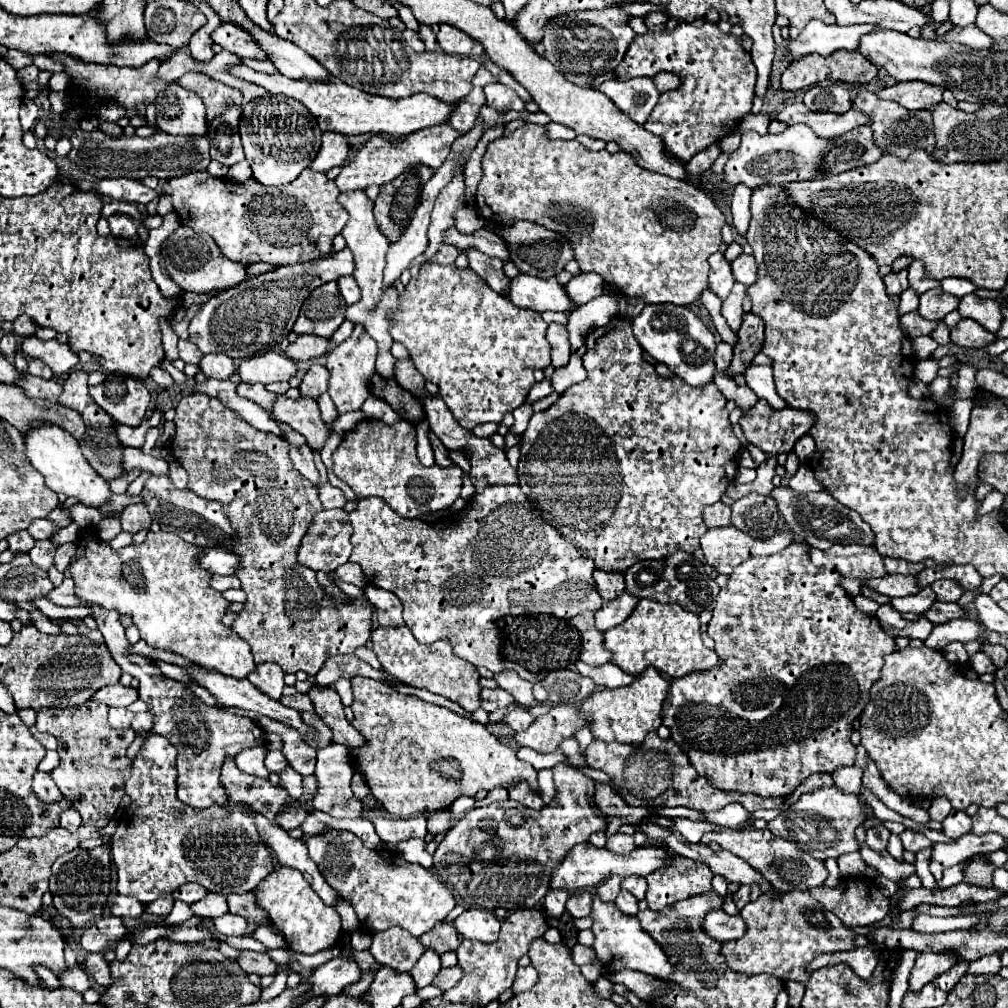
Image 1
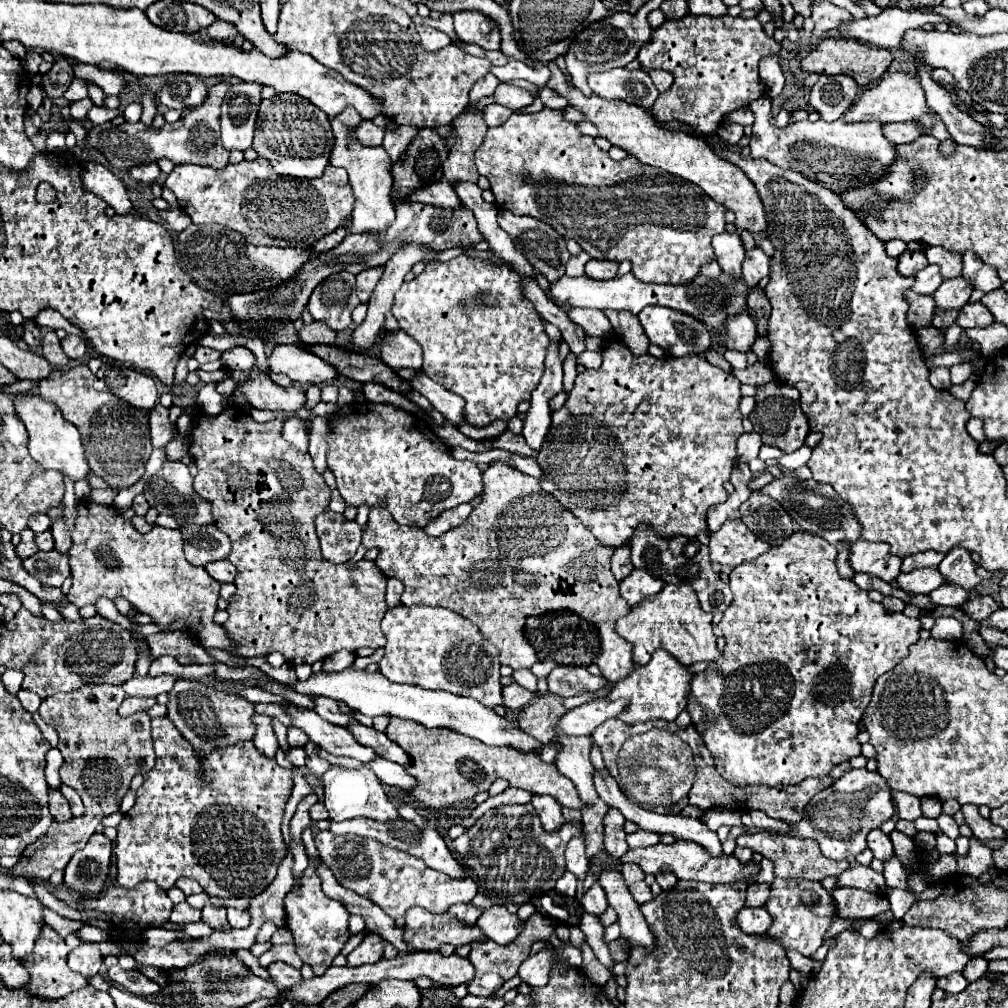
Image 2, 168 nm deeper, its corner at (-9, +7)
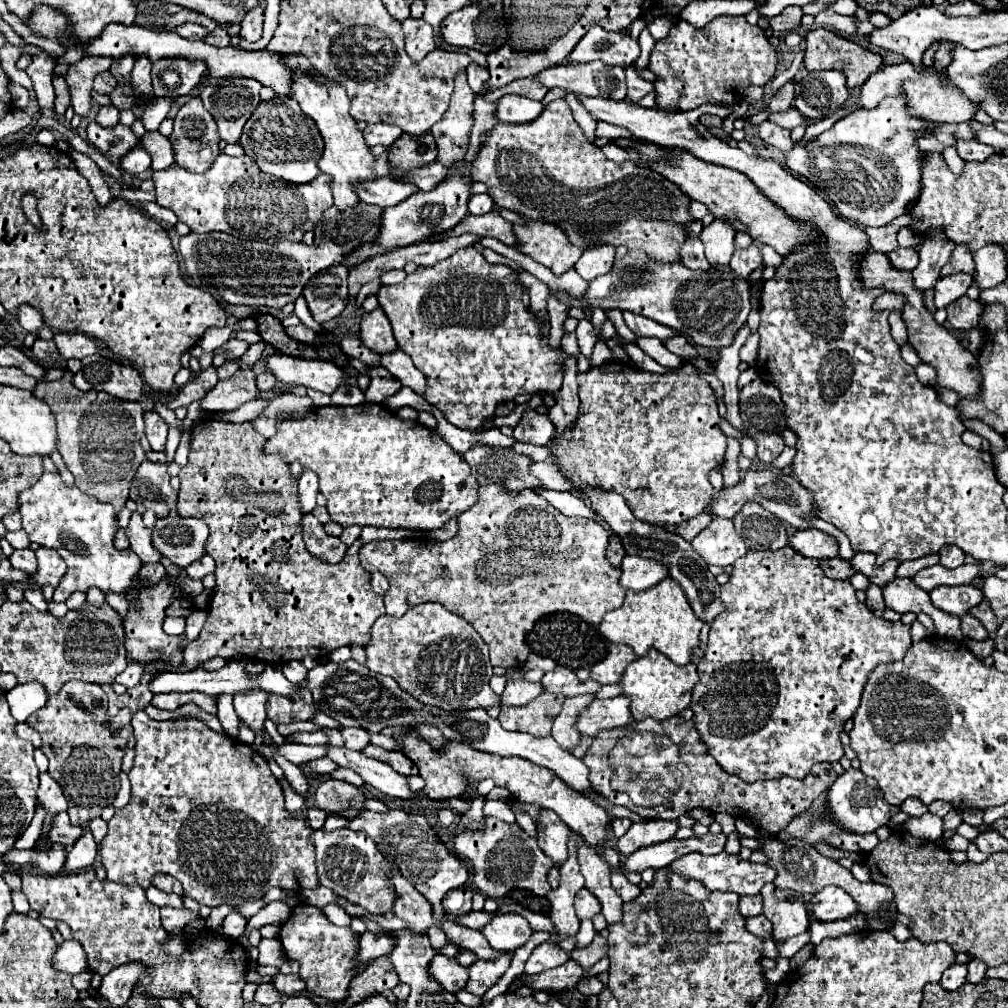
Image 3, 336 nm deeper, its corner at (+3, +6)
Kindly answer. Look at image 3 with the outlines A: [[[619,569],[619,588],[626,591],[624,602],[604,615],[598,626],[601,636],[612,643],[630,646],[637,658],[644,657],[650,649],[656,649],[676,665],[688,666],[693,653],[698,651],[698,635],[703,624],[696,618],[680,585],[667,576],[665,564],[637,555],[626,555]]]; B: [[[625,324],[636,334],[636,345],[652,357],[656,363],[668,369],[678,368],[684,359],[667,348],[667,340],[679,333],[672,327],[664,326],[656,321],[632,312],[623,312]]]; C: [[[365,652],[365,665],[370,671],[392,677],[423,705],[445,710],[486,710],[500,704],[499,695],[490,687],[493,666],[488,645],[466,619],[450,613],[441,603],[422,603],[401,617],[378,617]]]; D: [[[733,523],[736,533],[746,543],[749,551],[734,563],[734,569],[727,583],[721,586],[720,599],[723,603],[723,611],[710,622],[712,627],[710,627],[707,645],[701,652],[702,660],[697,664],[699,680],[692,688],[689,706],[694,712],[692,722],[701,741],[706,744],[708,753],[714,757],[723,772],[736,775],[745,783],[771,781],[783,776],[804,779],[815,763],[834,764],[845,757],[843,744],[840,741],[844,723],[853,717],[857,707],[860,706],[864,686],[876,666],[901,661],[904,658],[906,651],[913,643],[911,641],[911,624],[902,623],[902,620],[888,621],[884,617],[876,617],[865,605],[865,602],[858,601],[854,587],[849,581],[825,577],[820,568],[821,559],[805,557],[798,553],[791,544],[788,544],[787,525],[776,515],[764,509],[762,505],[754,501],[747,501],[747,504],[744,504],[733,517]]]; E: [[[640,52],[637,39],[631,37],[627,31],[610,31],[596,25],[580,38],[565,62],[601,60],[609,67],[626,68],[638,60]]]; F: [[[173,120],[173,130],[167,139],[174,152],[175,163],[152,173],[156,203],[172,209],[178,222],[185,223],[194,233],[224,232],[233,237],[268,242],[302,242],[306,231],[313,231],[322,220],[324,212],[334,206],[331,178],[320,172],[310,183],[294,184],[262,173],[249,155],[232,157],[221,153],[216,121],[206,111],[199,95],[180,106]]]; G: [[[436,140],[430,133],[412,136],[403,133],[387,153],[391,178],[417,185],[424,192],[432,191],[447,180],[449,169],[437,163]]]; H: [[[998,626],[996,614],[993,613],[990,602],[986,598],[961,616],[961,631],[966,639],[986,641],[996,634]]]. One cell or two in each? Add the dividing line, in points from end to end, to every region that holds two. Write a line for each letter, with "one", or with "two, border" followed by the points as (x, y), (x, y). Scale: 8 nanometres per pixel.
A: two, border (666, 575), (650, 589), (626, 591)
B: two, border (637, 338), (640, 336), (654, 337), (659, 338), (665, 343)
C: one
D: two, border (787, 544), (775, 550), (755, 548), (749, 550)
E: one
F: two, border (220, 151), (211, 165), (204, 172), (200, 173), (189, 172), (175, 162)
G: two, border (436, 162), (416, 168), (405, 175), (403, 179)
H: two, border (967, 614), (971, 614), (990, 636)

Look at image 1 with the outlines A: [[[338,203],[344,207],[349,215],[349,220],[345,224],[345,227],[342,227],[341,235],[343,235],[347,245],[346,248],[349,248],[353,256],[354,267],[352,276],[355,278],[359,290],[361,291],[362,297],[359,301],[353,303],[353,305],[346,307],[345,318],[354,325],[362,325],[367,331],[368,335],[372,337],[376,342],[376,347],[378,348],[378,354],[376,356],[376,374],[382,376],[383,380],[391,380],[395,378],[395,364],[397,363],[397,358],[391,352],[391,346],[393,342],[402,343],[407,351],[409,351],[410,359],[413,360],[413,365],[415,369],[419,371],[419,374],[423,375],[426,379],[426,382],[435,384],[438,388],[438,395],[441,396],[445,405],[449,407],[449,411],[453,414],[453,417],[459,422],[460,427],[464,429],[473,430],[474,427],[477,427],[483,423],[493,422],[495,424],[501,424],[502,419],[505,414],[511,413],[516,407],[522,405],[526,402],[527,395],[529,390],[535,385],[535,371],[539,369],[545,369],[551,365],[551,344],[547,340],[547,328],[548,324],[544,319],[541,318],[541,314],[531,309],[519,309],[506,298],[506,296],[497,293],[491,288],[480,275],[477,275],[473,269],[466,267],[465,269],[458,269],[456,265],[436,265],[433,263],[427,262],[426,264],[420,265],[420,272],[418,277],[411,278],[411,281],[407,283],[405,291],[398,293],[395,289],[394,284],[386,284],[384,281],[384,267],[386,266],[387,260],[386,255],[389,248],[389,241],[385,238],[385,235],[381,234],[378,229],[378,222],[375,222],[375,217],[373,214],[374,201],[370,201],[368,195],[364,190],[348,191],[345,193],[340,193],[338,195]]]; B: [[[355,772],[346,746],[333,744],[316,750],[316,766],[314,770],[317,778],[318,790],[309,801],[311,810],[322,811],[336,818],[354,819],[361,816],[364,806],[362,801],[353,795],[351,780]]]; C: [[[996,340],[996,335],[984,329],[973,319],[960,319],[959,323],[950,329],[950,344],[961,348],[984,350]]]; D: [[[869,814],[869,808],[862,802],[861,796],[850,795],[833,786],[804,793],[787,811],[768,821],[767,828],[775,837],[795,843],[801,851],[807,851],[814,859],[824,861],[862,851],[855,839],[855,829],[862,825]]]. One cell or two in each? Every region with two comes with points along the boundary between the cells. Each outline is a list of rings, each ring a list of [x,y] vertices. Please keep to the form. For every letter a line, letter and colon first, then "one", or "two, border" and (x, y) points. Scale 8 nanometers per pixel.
A: two, border (398, 293), (398, 308), (390, 315), (394, 323), (390, 327), (389, 333), (394, 341)
B: one
C: one
D: one

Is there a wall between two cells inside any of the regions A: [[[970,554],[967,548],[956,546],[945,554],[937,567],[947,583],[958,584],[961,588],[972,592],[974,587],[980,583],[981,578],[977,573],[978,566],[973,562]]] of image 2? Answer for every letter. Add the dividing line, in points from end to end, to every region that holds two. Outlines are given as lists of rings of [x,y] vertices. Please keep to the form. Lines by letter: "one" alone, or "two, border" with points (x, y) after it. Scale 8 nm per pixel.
A: one

